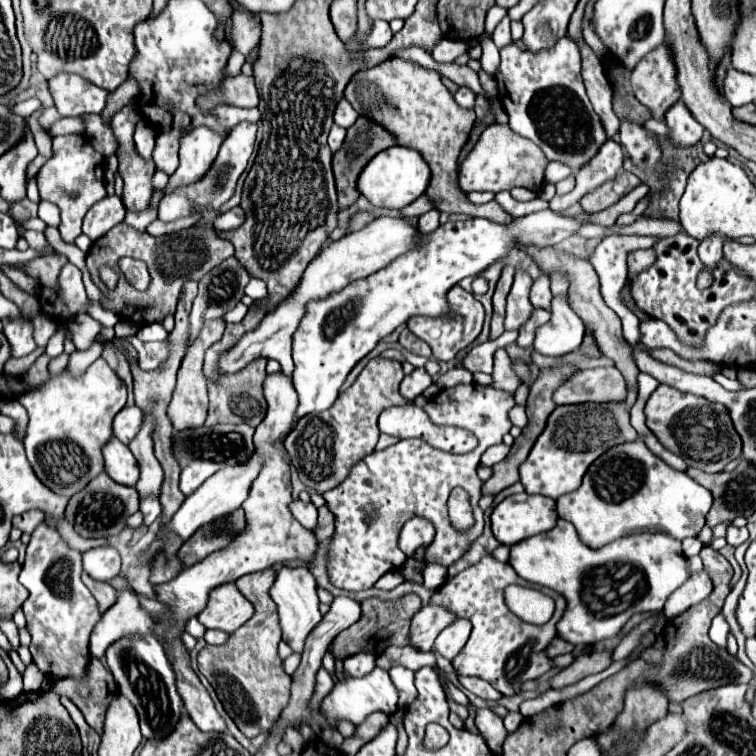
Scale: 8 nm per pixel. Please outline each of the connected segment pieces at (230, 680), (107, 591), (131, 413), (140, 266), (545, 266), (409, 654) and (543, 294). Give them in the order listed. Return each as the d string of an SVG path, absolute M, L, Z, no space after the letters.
M272 568L238 578L234 584L244 596L248 596L250 604L254 606L254 616L242 628L230 634L226 644L204 646L198 652L198 670L214 686L224 710L248 738L268 732L290 698L290 676L282 670L282 660L278 658L278 644L282 638L278 612L268 594L274 580L276 572Z
M86 574L86 586L90 588L90 592L94 594L94 598L100 604L100 612L106 612L106 608L110 608L116 600L116 590L108 584L108 582L96 582L94 578L90 578Z
M138 406L132 408L122 408L116 418L114 418L114 436L124 442L130 444L130 440L138 434L140 424L142 424L142 410Z
M122 258L118 262L120 271L126 280L136 288L136 290L146 290L148 284L150 284L150 274L148 274L148 268L146 264L140 260L134 260L134 258Z
M526 248L528 254L534 256L534 260L542 266L542 270L546 272L552 272L552 270L560 270L560 272L566 272L568 274L568 280L570 280L570 306L574 308L574 312L582 318L586 330L594 336L596 344L598 344L598 350L600 354L612 358L616 362L616 368L622 372L622 376L626 378L626 384L628 386L636 386L636 376L638 376L638 368L630 356L630 344L624 340L622 336L622 326L620 326L620 318L616 316L614 310L610 310L602 296L600 296L600 286L598 286L598 276L592 268L592 264L588 260L580 260L572 254L566 254L566 252L556 252L554 248Z
M408 644L408 646L404 646L404 648L388 648L388 650L386 650L386 654L384 654L384 656L380 656L380 658L376 660L376 664L378 664L380 668L386 668L386 670L388 670L388 668L390 668L392 664L404 664L404 666L406 666L406 668L410 668L410 670L420 670L422 666L434 666L434 668L436 668L436 671L438 672L438 676L440 678L442 687L446 691L446 685L444 684L444 680L439 674L439 668L437 666L436 658L434 658L434 652L424 652L424 650L420 650L420 648L416 648L416 646L412 646L412 644Z
M540 276L540 278L532 284L530 302L532 302L532 306L534 306L534 308L544 308L544 310L550 310L550 300L552 300L550 280L548 280L548 276Z

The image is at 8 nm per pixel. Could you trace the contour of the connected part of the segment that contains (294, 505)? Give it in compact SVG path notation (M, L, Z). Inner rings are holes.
M292 500L290 502L290 510L292 510L292 516L308 530L314 530L316 526L316 518L318 518L318 512L316 512L316 506L312 502L302 502L302 500Z

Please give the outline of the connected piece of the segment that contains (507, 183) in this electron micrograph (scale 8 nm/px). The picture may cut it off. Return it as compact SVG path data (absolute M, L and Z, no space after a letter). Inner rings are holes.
M492 124L480 134L476 146L464 158L460 166L458 184L464 192L486 190L498 194L502 190L512 190L516 186L522 186L538 194L544 186L546 166L548 166L546 156L542 156L542 150L532 140L518 136L516 132L510 130L508 124Z

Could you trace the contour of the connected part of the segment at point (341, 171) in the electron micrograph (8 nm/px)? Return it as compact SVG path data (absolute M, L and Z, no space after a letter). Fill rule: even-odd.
M358 116L358 120L348 128L346 140L342 144L342 148L338 152L334 152L332 156L332 168L334 168L334 178L336 178L336 190L338 190L338 204L340 208L348 208L350 204L354 204L360 196L356 182L360 172L364 170L364 166L382 150L394 146L394 134L386 128L382 128L382 124L366 118L366 116Z

